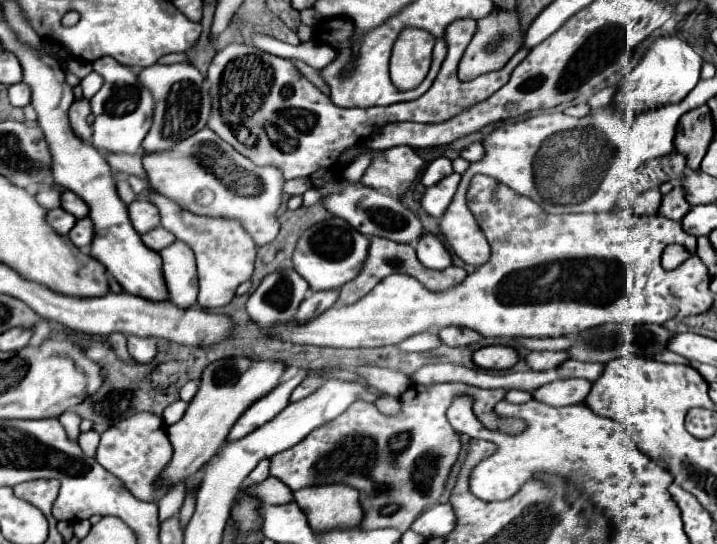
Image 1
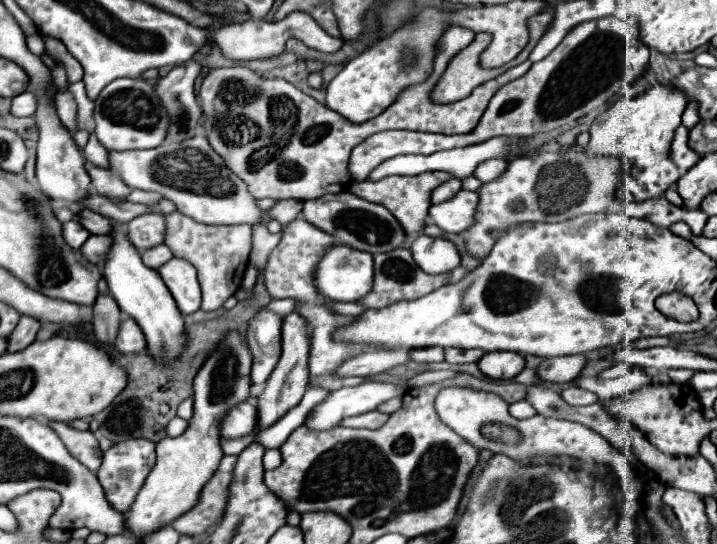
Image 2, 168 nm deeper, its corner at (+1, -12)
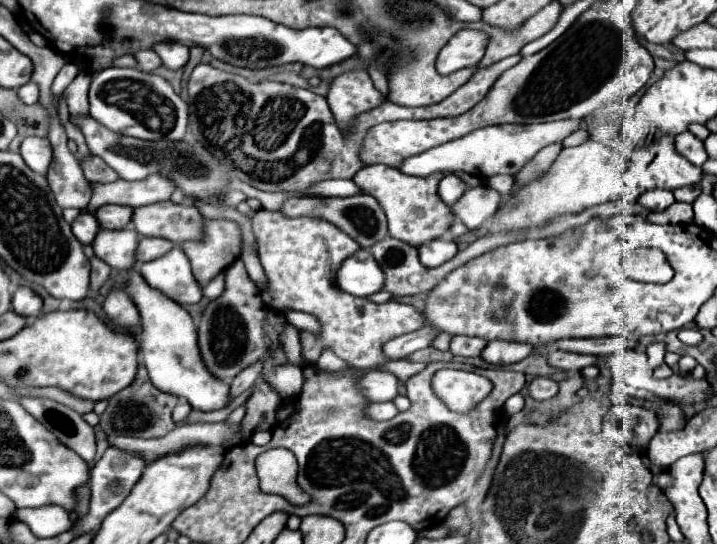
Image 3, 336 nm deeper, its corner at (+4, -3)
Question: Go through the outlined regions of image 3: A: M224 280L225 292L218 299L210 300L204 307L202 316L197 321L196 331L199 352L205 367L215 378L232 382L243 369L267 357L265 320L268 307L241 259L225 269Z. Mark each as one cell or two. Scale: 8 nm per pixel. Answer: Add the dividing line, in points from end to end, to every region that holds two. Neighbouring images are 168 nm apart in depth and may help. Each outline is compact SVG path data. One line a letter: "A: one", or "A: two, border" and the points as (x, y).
A: one

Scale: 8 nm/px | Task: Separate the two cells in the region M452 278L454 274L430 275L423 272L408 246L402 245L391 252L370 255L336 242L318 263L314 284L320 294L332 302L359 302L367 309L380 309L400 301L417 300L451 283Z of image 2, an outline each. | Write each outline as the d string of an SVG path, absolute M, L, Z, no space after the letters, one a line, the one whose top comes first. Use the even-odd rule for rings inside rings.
M336 242L318 263L314 274L314 284L320 294L332 302L362 301L374 284L373 255Z
M408 246L392 249L391 252L373 255L374 284L372 290L364 296L360 304L367 306L367 309L380 309L400 301L417 300L438 288L451 283L454 274L430 275L423 272L414 261L412 251Z

